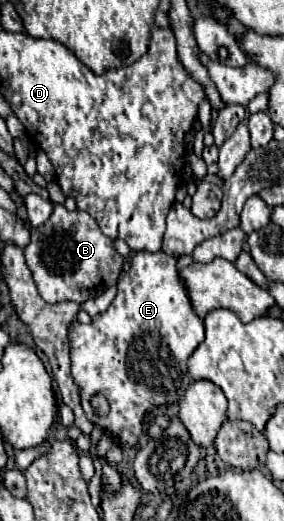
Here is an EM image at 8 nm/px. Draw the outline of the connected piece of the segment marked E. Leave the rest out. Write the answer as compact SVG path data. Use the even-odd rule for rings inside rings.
M138 251L132 257L132 269L120 277L118 293L110 307L104 313L92 317L92 321L86 325L78 321L70 323L68 335L72 379L78 385L82 409L88 421L92 425L100 425L118 441L118 445L126 445L128 449L132 449L144 435L144 417L154 407L178 403L188 385L192 383L186 371L186 361L194 353L194 349L204 341L204 321L192 311L186 285L178 275L176 257L164 251ZM96 393L104 393L110 401L110 413L106 417L94 415L90 397Z

